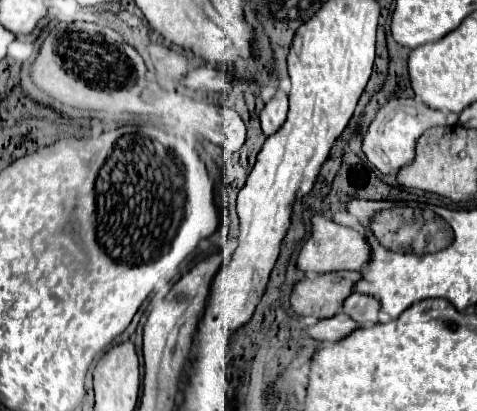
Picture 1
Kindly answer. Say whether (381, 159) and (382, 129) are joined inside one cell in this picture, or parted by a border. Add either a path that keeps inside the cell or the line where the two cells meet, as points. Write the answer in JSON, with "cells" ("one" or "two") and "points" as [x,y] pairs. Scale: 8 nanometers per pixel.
{"cells":"one","points":[[379,157]]}

